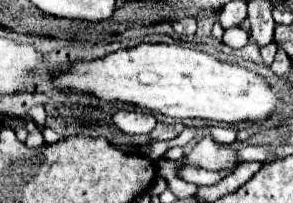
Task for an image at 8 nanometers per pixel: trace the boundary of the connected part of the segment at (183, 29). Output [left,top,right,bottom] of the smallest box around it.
[172,16,196,36]

